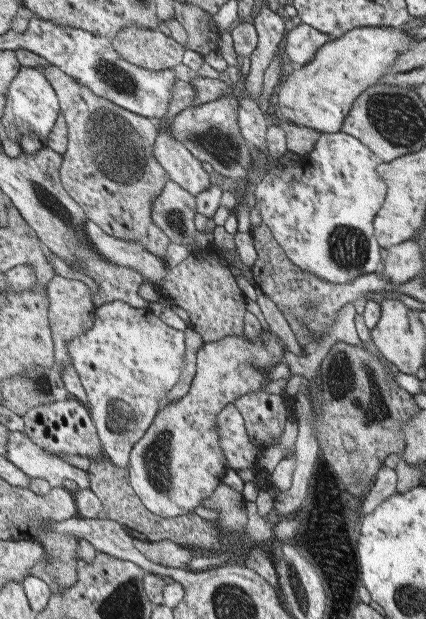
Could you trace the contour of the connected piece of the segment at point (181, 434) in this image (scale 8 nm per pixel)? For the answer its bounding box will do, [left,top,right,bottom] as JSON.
[127,331,287,518]

